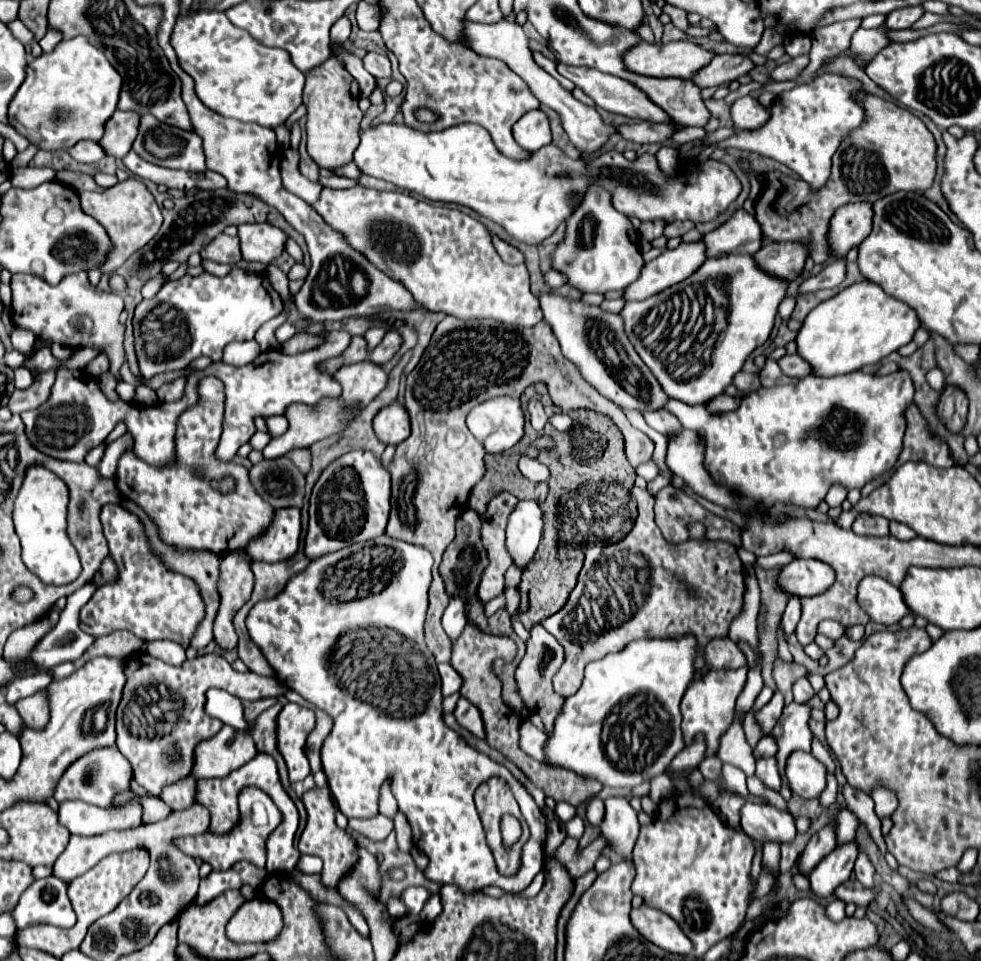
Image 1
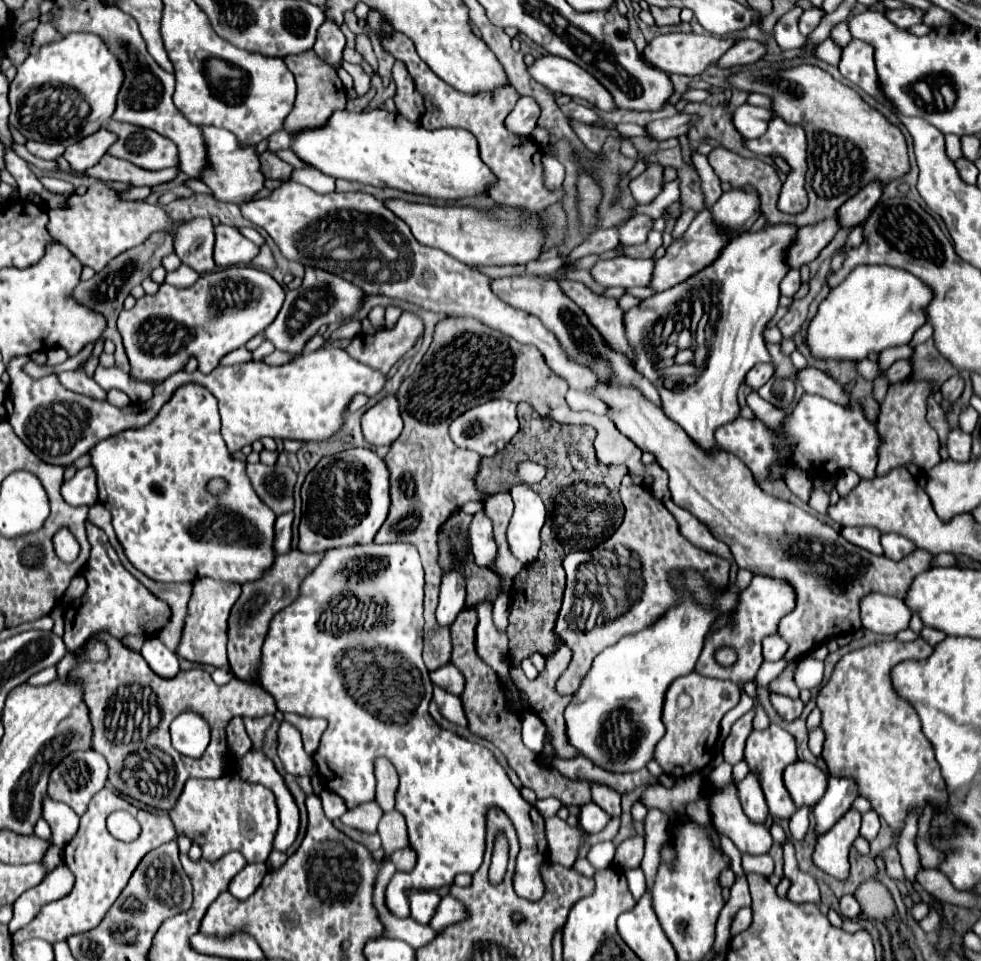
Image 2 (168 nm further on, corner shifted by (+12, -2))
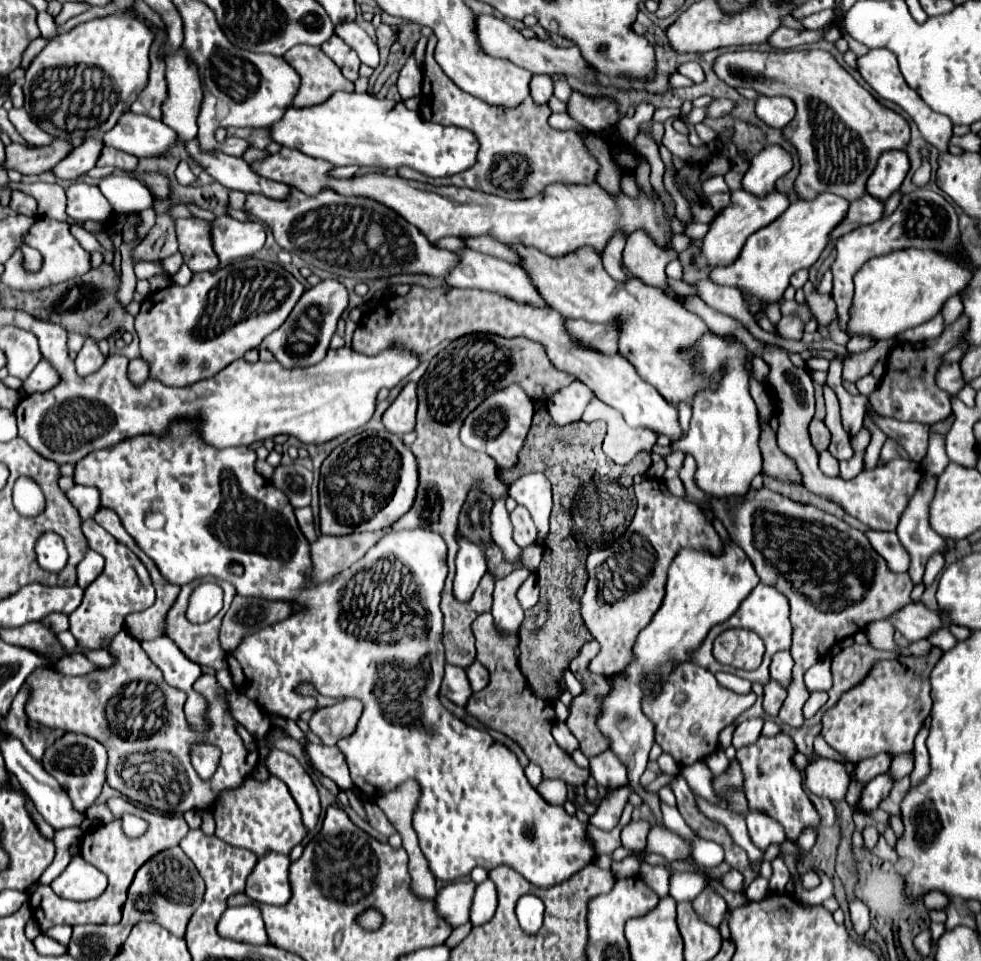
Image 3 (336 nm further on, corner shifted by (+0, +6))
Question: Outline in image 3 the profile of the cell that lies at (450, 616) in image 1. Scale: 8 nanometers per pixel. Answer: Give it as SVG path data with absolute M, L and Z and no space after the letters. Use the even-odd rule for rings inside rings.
M459 538L459 552L457 552L455 564L457 564L457 574L453 580L453 596L459 602L467 602L467 600L471 600L479 580L487 572L483 550L479 546Z

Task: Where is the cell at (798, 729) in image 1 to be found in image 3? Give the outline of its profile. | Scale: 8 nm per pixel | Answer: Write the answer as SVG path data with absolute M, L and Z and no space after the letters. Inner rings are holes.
M779 732L773 738L761 736L755 744L737 750L737 760L745 776L745 794L749 800L749 810L761 810L779 820L785 828L787 840L797 840L797 836L805 826L819 824L819 814L815 812L811 800L803 790L801 772L793 762L795 754L797 754L795 742L783 732Z

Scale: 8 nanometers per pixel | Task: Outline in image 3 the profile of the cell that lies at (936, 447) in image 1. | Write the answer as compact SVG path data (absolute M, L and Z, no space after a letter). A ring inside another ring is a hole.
M959 362L953 364L943 364L937 370L937 386L941 390L961 390L965 386L963 378L961 378L961 370L959 370Z

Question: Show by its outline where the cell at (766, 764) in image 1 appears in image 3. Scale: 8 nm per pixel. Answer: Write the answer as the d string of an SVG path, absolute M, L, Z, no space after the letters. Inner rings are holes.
M749 812L745 820L747 820L747 830L751 840L761 850L767 850L769 844L785 842L785 830L781 828L781 824L777 824L777 820L765 816L765 812Z

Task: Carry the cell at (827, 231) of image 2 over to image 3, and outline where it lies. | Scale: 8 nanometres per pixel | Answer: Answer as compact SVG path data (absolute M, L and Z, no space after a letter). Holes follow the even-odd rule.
M865 194L863 198L853 200L853 202L849 204L849 210L847 210L845 218L843 218L841 224L831 232L831 240L839 238L839 236L843 236L843 234L847 234L847 232L863 226L863 224L873 224L873 222L877 222L881 216L883 216L883 202L879 202L879 200L875 200L873 196Z

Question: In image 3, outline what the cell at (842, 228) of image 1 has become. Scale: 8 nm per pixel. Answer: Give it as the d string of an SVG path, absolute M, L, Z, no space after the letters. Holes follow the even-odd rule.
M885 152L879 158L875 172L867 180L867 192L877 200L887 200L895 190L899 190L909 170L907 152Z

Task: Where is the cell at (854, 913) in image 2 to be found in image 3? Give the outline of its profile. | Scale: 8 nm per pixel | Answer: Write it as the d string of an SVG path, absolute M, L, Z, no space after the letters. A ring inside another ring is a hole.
M853 900L849 904L849 910L851 910L851 920L855 926L855 932L859 936L863 936L869 930L869 908L861 900Z

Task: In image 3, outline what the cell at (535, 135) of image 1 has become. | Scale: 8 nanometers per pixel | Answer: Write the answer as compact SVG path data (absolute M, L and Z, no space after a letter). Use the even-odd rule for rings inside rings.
M537 74L531 80L531 98L535 104L547 104L549 98L553 96L553 80L551 76Z

